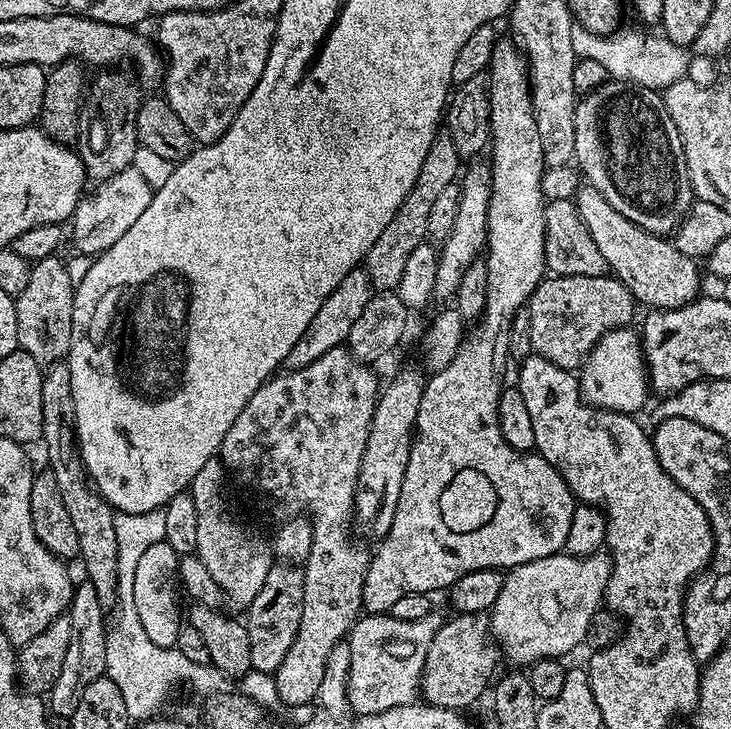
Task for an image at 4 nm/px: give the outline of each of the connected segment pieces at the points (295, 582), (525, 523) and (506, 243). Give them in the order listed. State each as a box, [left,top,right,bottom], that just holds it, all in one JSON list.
[[246,566,304,674],[362,331,577,614],[488,39,545,305]]

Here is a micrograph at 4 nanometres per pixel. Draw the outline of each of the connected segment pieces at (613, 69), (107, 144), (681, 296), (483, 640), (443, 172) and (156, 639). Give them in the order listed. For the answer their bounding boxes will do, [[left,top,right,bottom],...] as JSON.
[[571,24,690,92],[83,70,142,182],[574,186,700,310],[419,614,502,710],[362,134,462,293],[133,543,182,648]]

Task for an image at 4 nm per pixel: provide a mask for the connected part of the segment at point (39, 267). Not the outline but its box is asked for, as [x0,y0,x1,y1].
[15,257,75,364]

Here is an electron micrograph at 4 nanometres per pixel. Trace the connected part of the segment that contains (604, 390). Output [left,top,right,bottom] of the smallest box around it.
[578,327,650,414]

